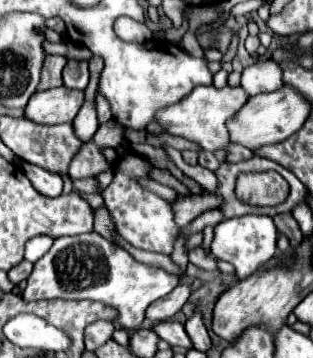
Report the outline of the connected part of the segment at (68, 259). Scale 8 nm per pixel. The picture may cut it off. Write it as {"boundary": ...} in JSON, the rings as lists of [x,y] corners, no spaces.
{"boundary":[[[58,237],[50,251],[34,263],[28,285],[22,293],[24,301],[42,299],[90,299],[112,305],[120,313],[118,325],[124,329],[138,329],[144,321],[144,311],[156,299],[166,297],[180,277],[144,263],[138,263],[126,249],[106,241],[104,237]]]}

